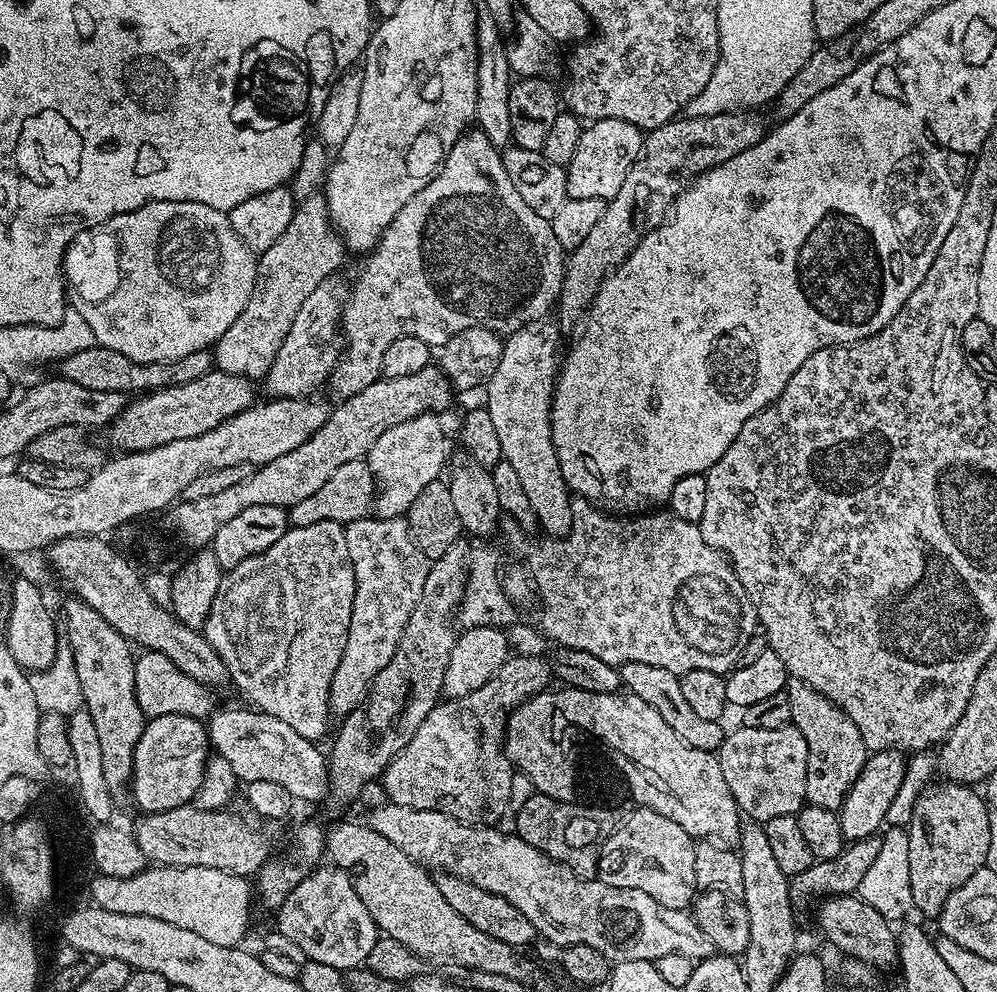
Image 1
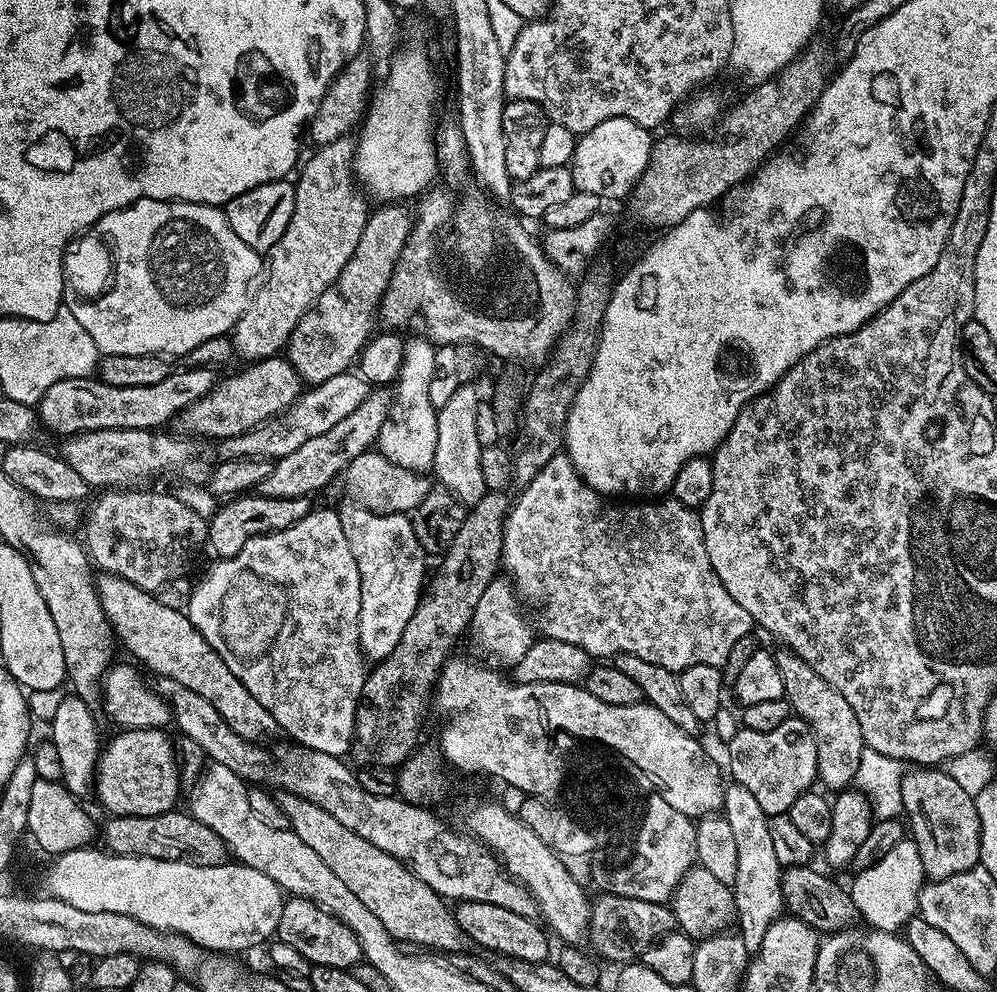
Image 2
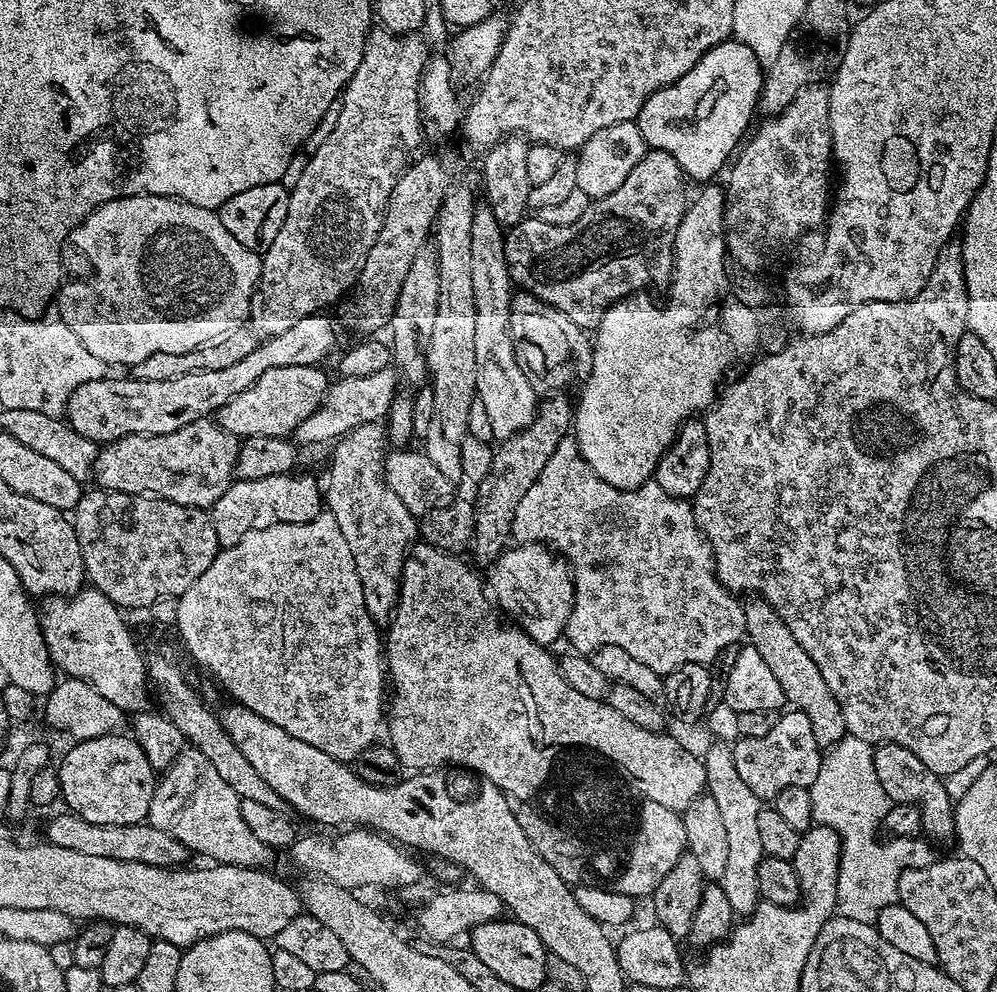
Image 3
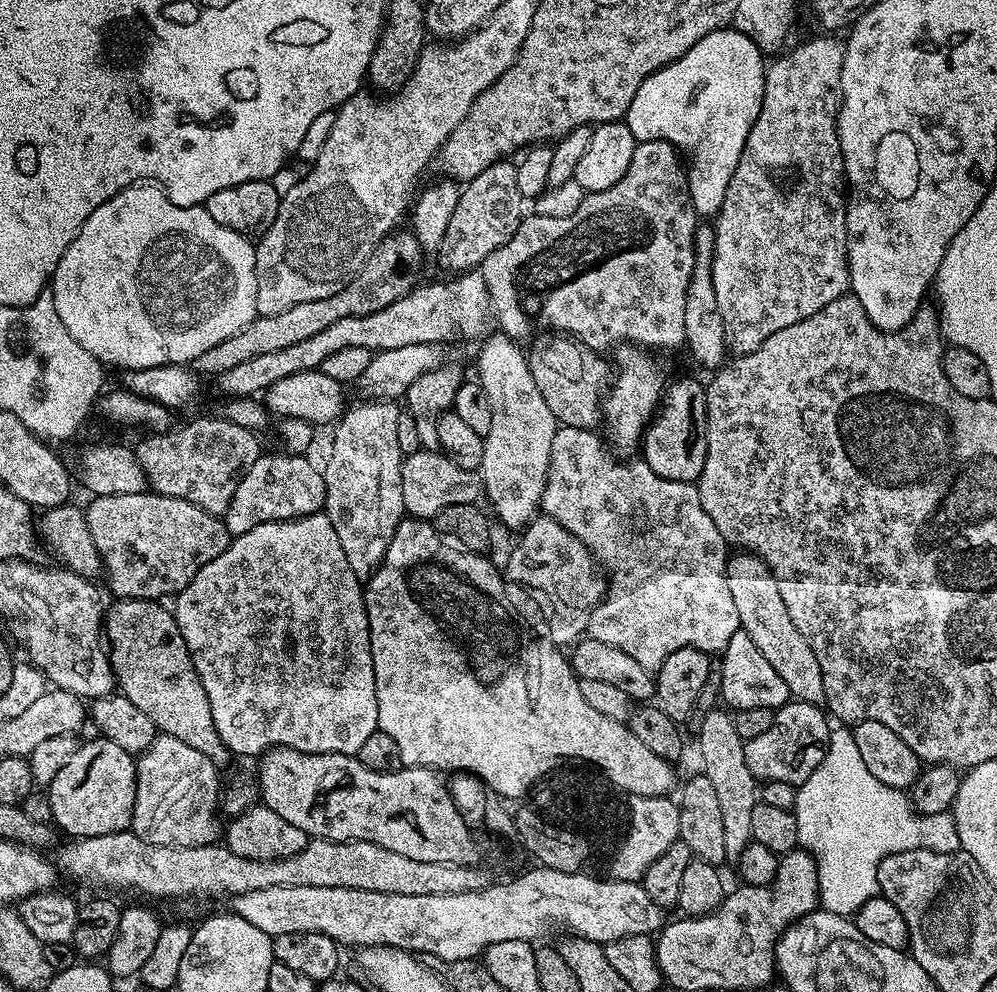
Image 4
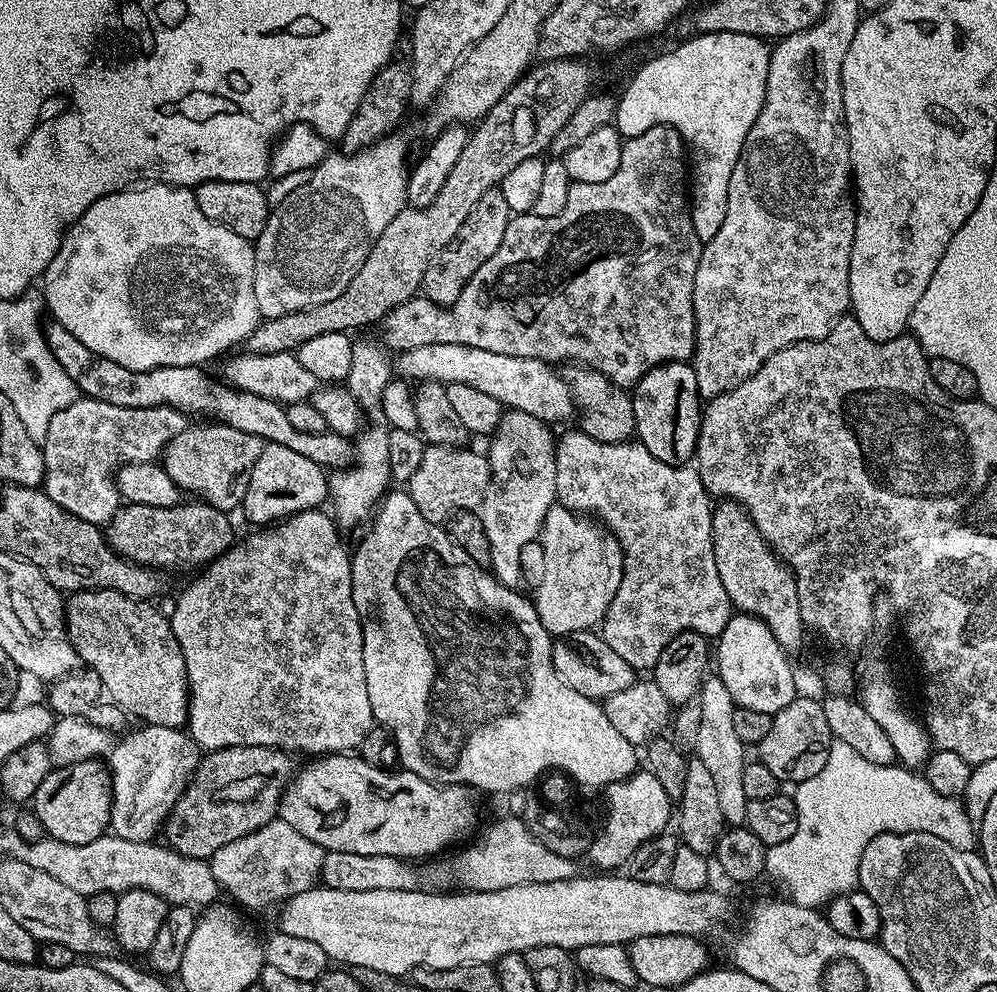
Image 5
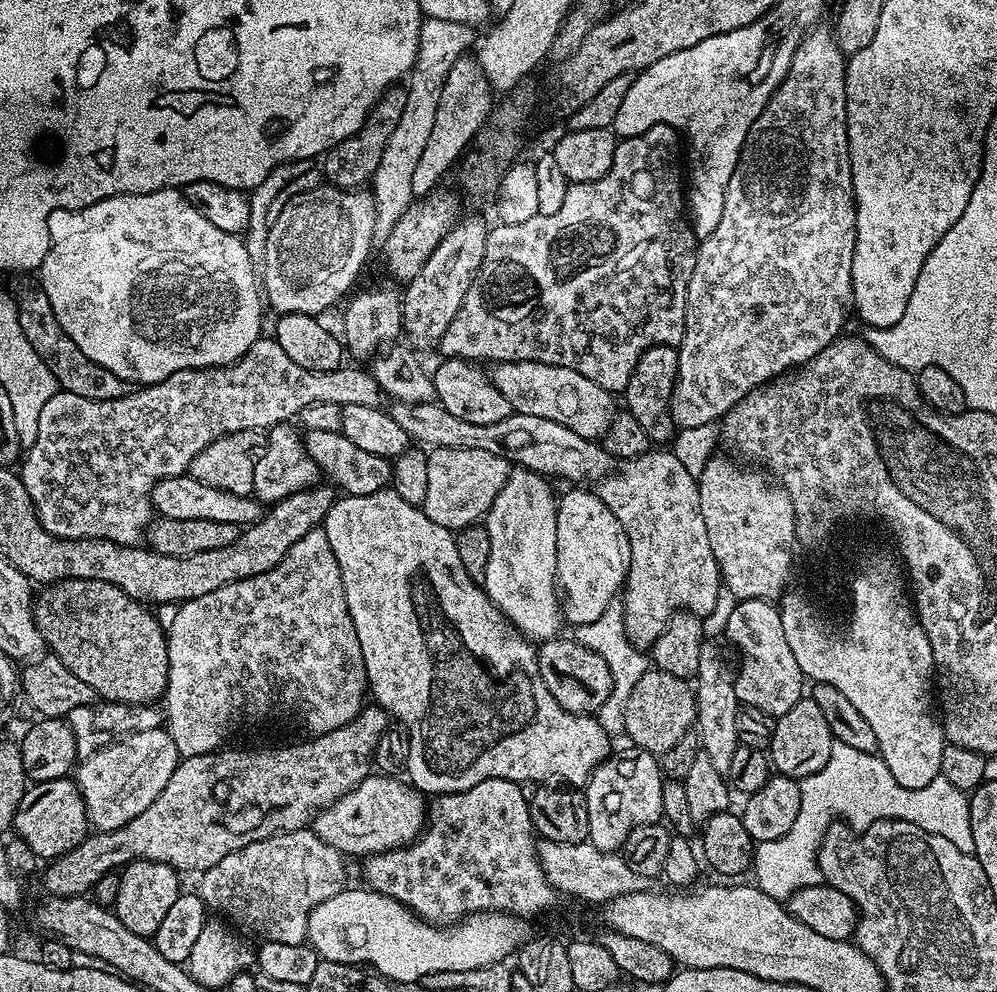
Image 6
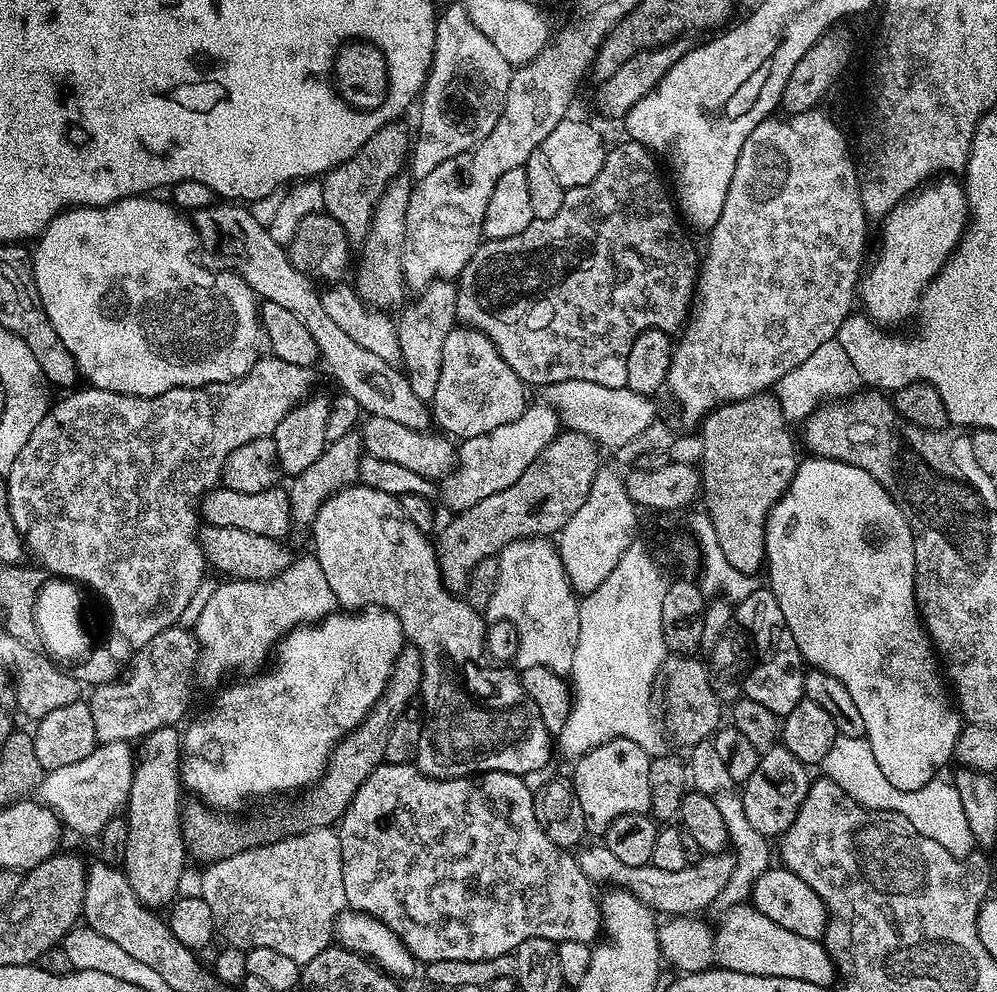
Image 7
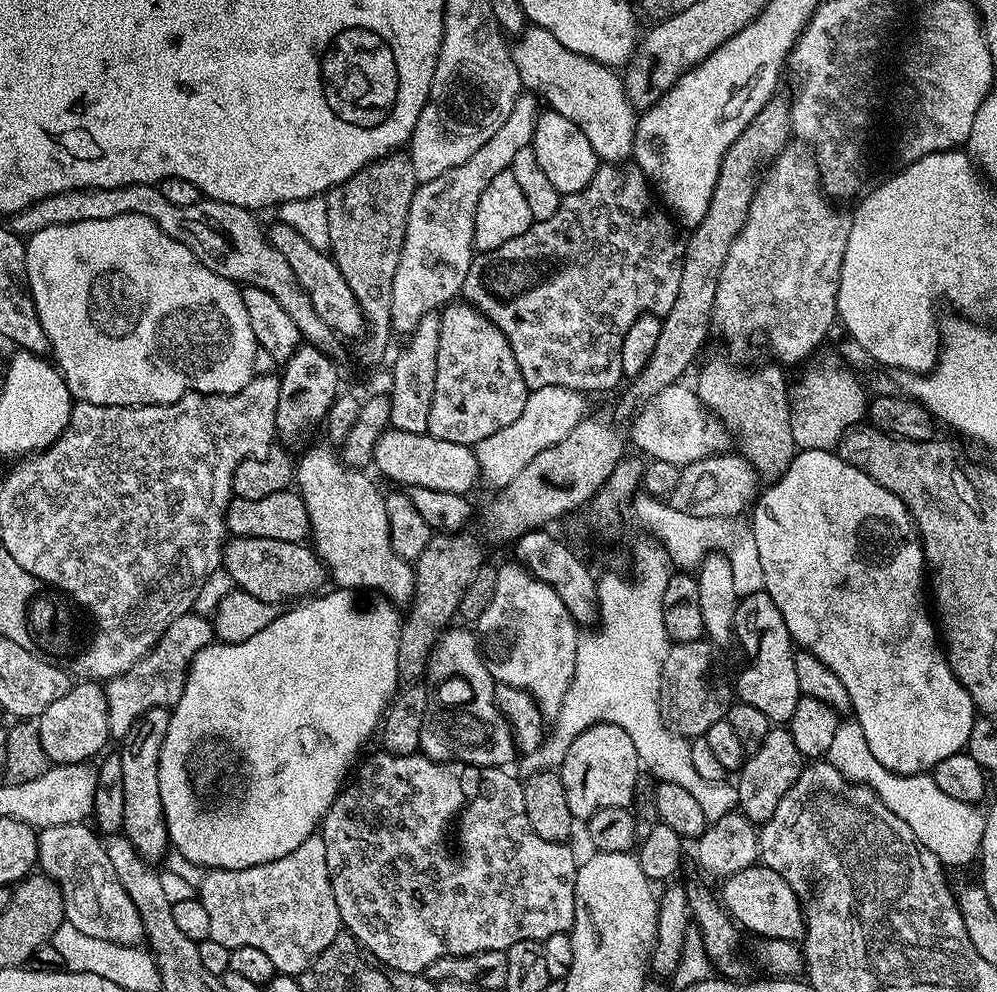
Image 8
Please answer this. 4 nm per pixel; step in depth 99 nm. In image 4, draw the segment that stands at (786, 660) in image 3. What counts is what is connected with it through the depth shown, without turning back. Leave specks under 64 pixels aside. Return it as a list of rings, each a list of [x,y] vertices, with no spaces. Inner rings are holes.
[[[740,550],[729,555],[726,574],[726,586],[730,586],[742,631],[750,634],[754,646],[762,650],[766,662],[770,662],[770,666],[774,666],[774,671],[778,673],[778,678],[786,682],[789,697],[807,704],[823,705],[822,666],[818,666],[818,658],[814,658],[810,642],[802,638],[798,626],[794,626],[794,621],[790,619],[790,610],[786,610],[786,602],[782,602],[780,581],[772,575],[768,564],[751,552]]]

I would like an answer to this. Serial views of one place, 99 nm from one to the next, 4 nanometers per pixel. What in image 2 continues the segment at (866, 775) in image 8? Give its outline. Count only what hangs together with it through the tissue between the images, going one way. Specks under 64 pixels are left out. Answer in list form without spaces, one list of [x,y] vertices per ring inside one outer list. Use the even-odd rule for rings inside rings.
[[[905,842],[894,846],[881,856],[869,868],[859,869],[855,873],[856,881],[850,887],[850,895],[856,907],[859,919],[869,929],[878,932],[899,933],[920,906],[920,890],[926,883],[922,858],[918,858],[918,846],[914,842]]]

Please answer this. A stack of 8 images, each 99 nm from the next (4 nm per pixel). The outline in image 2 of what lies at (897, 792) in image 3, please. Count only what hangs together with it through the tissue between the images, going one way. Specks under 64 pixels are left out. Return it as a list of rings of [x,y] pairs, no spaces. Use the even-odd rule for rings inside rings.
[[[916,766],[905,771],[901,792],[903,815],[906,817],[911,839],[918,846],[918,858],[922,858],[924,875],[929,881],[945,880],[979,865],[980,828],[978,810],[973,796],[966,794],[953,778],[940,772],[939,767],[936,766]]]

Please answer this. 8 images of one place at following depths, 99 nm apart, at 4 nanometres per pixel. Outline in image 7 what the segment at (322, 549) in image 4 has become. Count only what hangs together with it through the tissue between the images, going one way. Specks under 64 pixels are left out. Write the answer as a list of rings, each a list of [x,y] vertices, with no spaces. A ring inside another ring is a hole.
[[[297,555],[289,564],[286,570],[282,570],[277,576],[271,576],[268,580],[233,580],[229,579],[228,584],[220,584],[208,596],[208,601],[200,608],[200,613],[196,616],[196,628],[194,627],[194,635],[198,645],[198,672],[210,679],[216,680],[223,672],[232,672],[235,668],[252,668],[255,664],[260,664],[264,659],[269,659],[270,653],[273,651],[274,645],[281,638],[288,635],[293,628],[297,626],[308,626],[317,620],[323,620],[325,616],[331,616],[337,611],[336,595],[330,590],[330,582],[326,582],[326,574],[322,574],[322,566],[316,561],[315,555],[308,556]]]

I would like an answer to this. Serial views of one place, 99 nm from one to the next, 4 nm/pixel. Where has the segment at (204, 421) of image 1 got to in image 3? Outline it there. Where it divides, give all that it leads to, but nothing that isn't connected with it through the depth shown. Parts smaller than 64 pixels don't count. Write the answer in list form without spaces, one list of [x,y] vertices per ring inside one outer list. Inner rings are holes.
[[[315,364],[306,366],[278,366],[278,370],[266,370],[254,386],[242,390],[242,394],[234,394],[226,406],[218,409],[214,416],[222,426],[222,430],[230,430],[230,434],[241,438],[246,436],[287,436],[291,437],[296,428],[322,402],[328,393],[330,377],[323,372],[323,367]]]

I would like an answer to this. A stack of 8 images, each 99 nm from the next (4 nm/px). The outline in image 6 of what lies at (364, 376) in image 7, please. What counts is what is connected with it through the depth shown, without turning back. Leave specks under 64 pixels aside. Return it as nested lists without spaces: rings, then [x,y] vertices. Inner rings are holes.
[[[396,402],[391,405],[390,411],[398,426],[406,430],[409,438],[417,445],[427,446],[429,449],[486,450],[489,454],[498,454],[513,465],[539,472],[545,478],[561,476],[564,480],[572,480],[568,482],[588,482],[584,480],[599,482],[614,468],[614,457],[604,449],[603,443],[582,438],[582,434],[574,434],[570,426],[562,426],[562,422],[550,422],[550,418],[534,418],[534,414],[513,412],[512,415],[502,418],[502,422],[478,426],[475,422],[454,418],[450,410],[435,402],[430,404]]]

